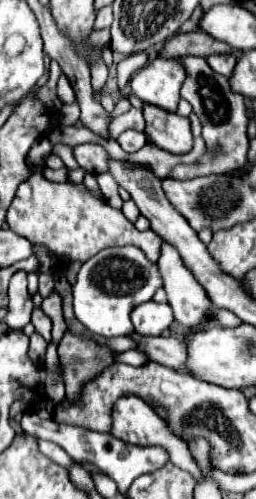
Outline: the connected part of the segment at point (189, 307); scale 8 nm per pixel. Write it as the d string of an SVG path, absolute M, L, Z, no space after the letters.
M164 243L162 255L158 259L158 267L164 279L164 291L168 295L168 305L174 311L174 317L180 325L194 329L198 325L210 323L210 307L212 301L208 299L202 285L186 271L178 251Z

